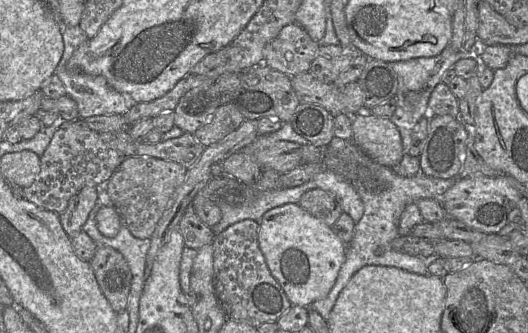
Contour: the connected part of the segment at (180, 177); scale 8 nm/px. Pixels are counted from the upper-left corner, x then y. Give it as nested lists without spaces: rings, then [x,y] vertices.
[[[127,157],[105,184],[111,203],[131,234],[138,239],[151,238],[171,198],[183,184],[187,169],[175,162],[155,157]]]

